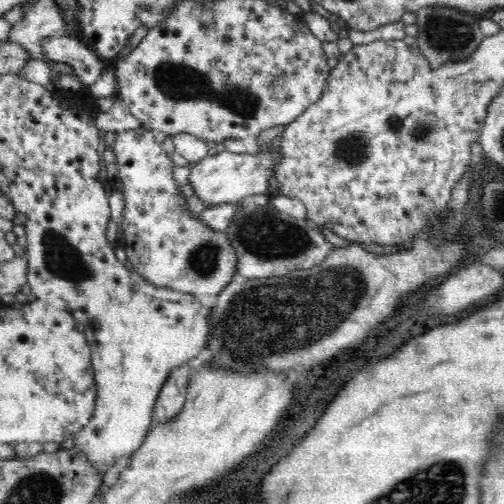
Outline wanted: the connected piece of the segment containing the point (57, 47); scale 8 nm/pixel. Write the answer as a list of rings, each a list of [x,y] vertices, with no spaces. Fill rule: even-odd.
[[[73,35],[48,36],[42,40],[41,48],[46,59],[72,67],[82,84],[92,85],[100,79],[106,64],[85,42]]]

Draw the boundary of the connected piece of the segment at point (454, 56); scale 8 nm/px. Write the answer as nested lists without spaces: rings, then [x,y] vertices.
[[[424,7],[417,13],[418,49],[424,54],[432,69],[440,68],[445,63],[467,60],[486,39],[479,21],[471,13],[465,13],[454,7]]]

